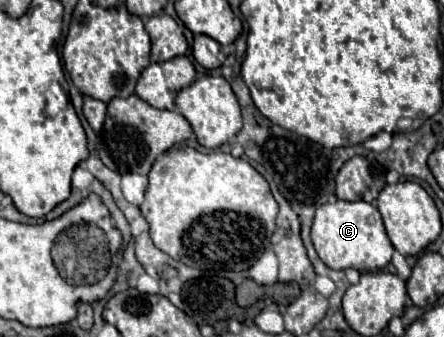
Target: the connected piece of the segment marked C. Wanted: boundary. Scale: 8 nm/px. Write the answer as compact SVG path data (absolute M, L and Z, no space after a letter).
M336 200L336 202L322 204L316 210L310 238L320 260L332 270L356 268L358 272L376 272L382 270L394 254L394 246L386 236L378 208L364 200L358 202Z

